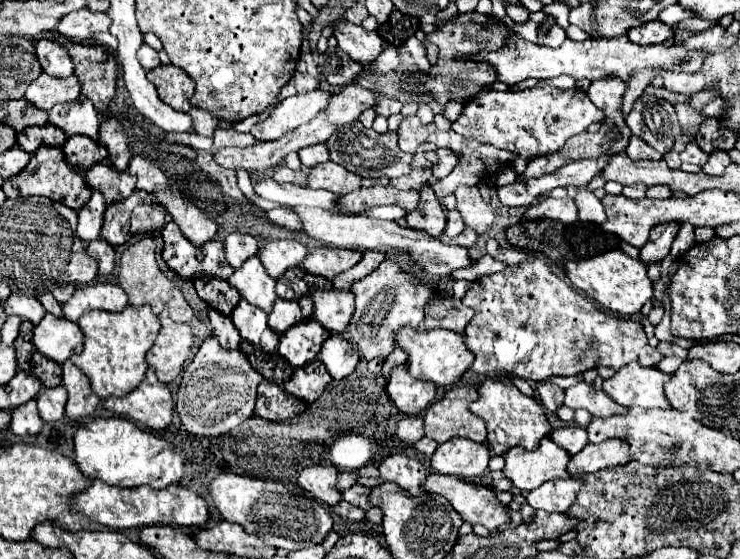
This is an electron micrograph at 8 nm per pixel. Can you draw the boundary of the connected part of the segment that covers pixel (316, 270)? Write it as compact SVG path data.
M313 248L303 264L299 268L303 268L307 274L313 276L323 276L327 280L333 280L337 274L353 268L359 260L361 260L361 252L349 252L349 250L329 250L329 248Z

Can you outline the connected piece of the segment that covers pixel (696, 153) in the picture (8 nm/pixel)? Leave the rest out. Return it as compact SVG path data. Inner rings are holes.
M689 142L685 146L685 150L681 152L681 160L689 162L689 164L697 164L697 166L703 166L707 162L707 158L709 158L709 154L701 152L701 148L697 148L695 142Z

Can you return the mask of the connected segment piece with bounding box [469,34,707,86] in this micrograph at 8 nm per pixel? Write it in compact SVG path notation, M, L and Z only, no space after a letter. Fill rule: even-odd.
M513 34L511 38L505 40L505 46L495 50L495 52L479 52L469 56L473 62L485 62L495 70L495 76L499 82L505 84L517 84L525 78L535 78L535 80L549 80L561 74L567 74L575 80L601 80L603 76L619 76L621 80L627 80L633 70L643 70L643 68L659 68L663 72L697 72L701 68L701 60L707 56L707 52L685 52L681 46L639 46L633 44L627 36L613 36L613 38L589 38L585 42L575 42L575 40L565 40L563 46L559 48L549 48L549 46L537 46L521 36Z

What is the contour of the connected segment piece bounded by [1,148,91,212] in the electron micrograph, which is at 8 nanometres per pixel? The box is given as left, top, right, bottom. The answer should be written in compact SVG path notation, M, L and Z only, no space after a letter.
M39 148L33 154L31 162L25 166L25 170L21 174L17 174L15 178L5 180L1 188L7 198L29 198L35 194L47 196L51 200L57 200L57 202L73 208L75 212L79 212L91 198L83 172L77 172L75 168L69 168L69 164L65 164L65 154L61 152L61 148Z

